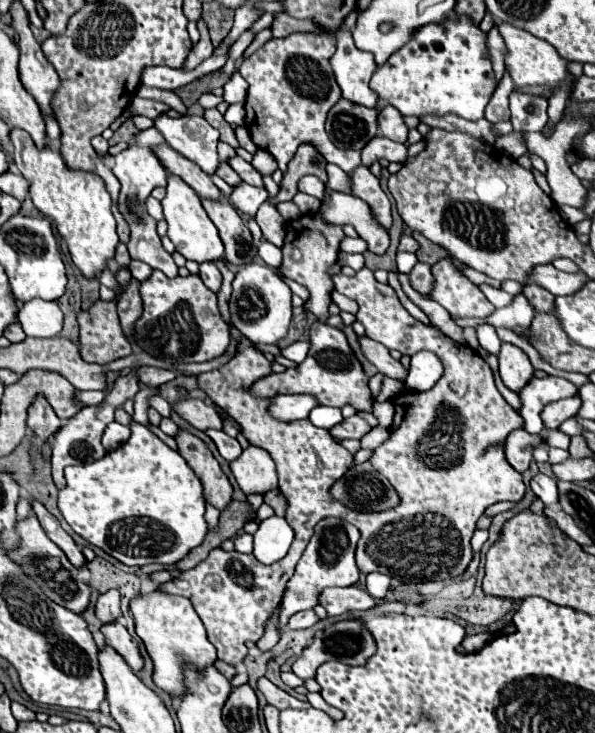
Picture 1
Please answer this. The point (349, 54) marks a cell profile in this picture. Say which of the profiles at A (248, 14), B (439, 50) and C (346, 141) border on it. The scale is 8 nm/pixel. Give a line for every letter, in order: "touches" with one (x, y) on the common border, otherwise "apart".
A: apart
B: touches (371, 88)
C: touches (359, 103)

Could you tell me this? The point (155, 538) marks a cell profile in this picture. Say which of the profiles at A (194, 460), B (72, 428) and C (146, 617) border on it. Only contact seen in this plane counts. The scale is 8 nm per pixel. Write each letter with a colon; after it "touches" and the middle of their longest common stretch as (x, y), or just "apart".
A: touches (195, 474)
B: touches (78, 464)
C: apart

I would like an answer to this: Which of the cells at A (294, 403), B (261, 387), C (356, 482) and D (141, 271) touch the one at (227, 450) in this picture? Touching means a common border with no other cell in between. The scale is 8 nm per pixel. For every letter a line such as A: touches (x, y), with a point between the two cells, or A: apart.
A: apart
B: apart
C: apart
D: apart

